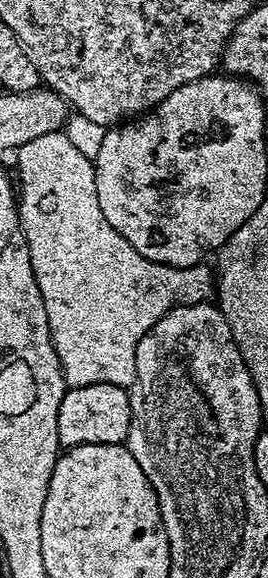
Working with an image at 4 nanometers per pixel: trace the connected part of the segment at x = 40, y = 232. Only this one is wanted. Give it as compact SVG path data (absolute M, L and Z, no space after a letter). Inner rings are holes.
M55 132L36 136L36 140L28 140L28 144L19 146L16 151L18 157L18 178L16 174L16 205L18 208L18 221L22 224L22 234L26 237L28 256L32 260L32 272L36 276L36 284L40 288L40 296L44 300L44 312L48 316L48 328L50 329L50 343L54 345L56 356L62 365L62 375L67 387L87 386L88 384L116 384L117 386L130 387L134 382L136 372L136 348L145 334L160 321L176 305L187 306L197 302L210 302L216 294L216 278L206 264L197 266L165 266L159 262L148 260L104 220L104 212L100 212L100 200L96 196L96 176L94 164L81 152L76 152L72 140L64 132Z

